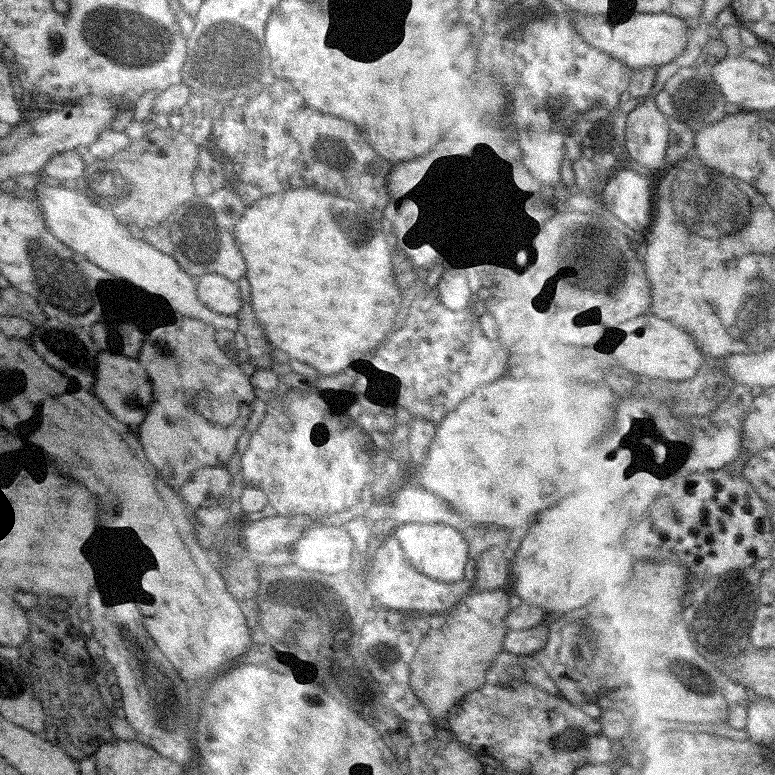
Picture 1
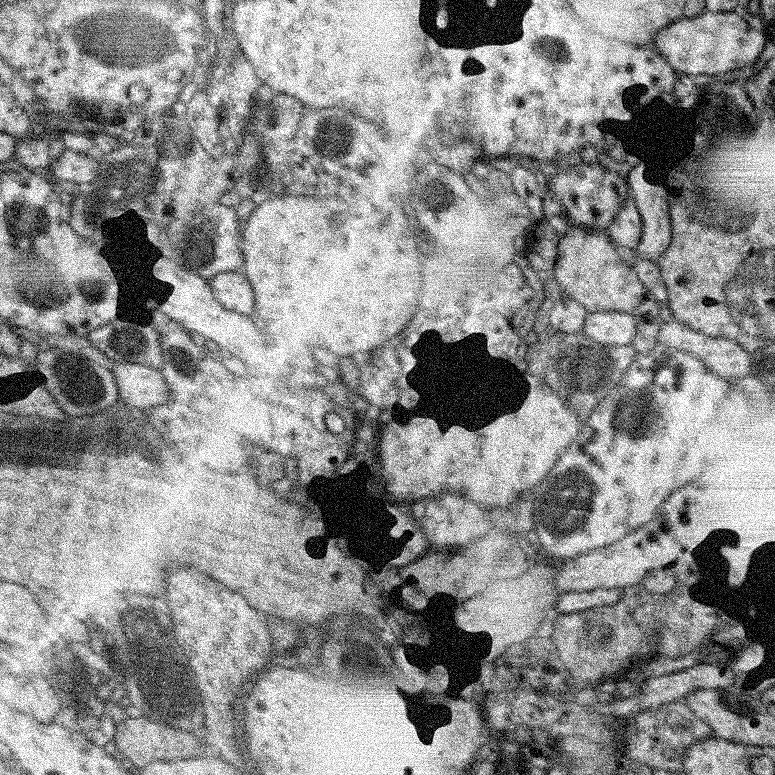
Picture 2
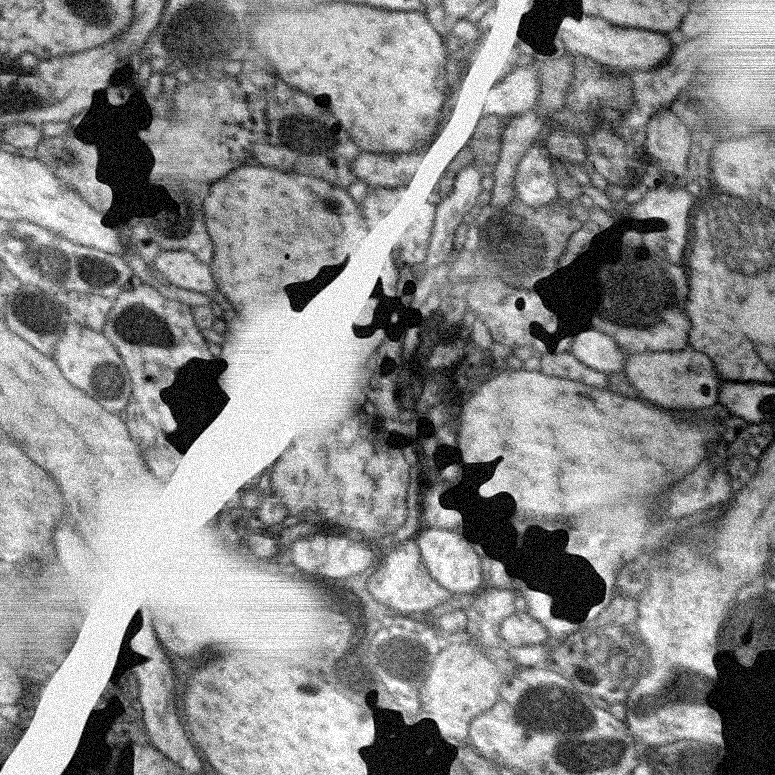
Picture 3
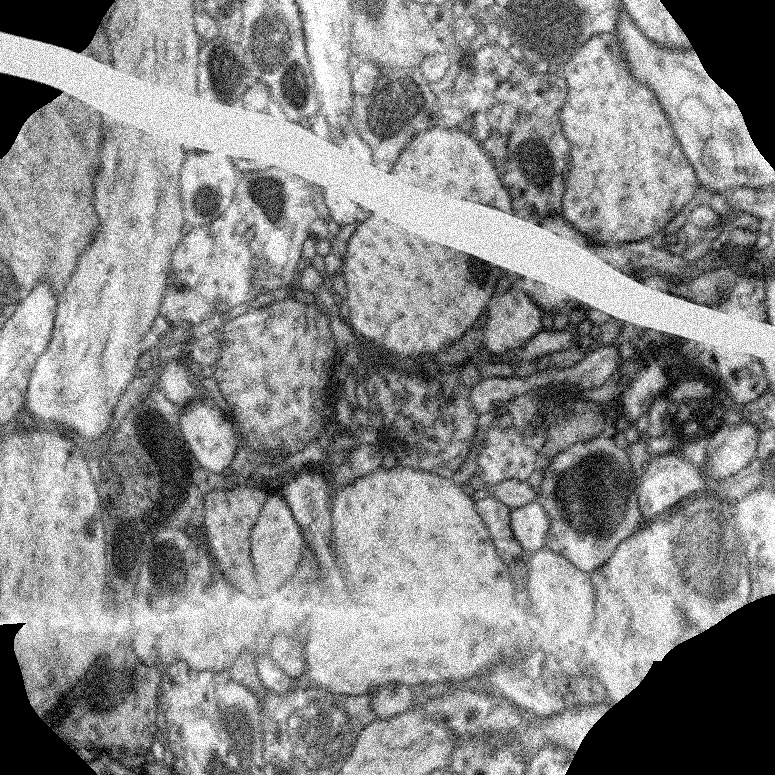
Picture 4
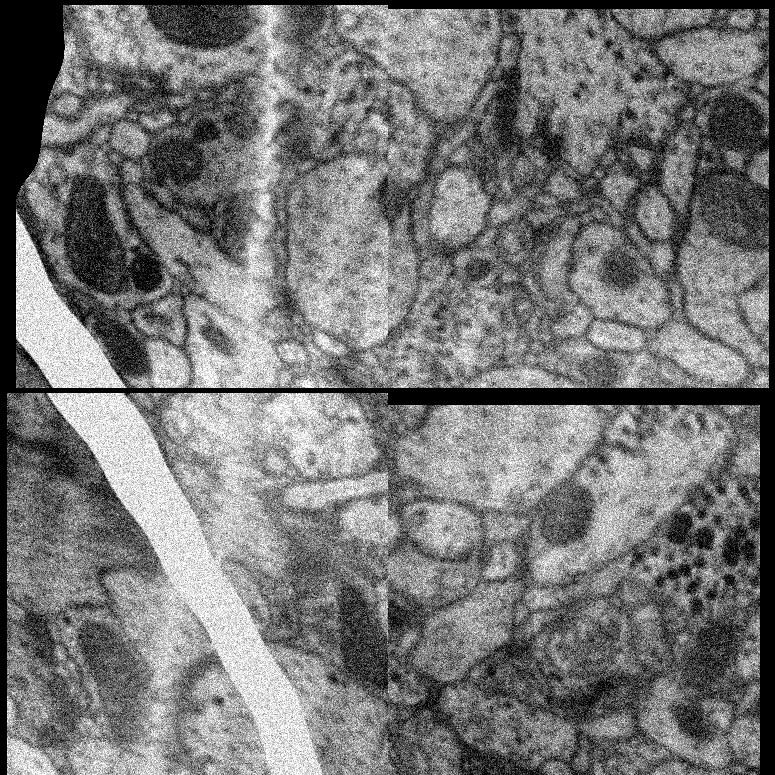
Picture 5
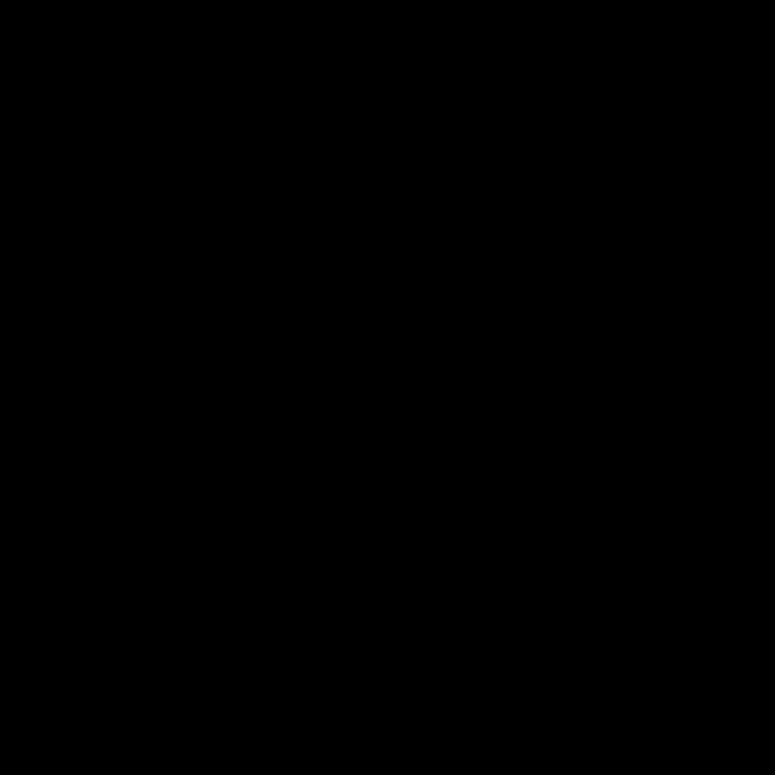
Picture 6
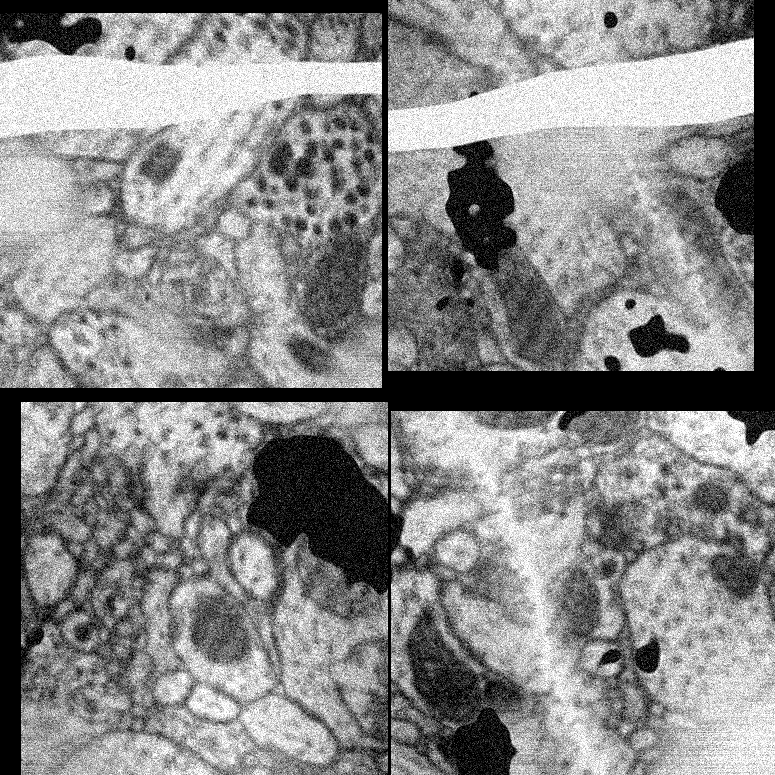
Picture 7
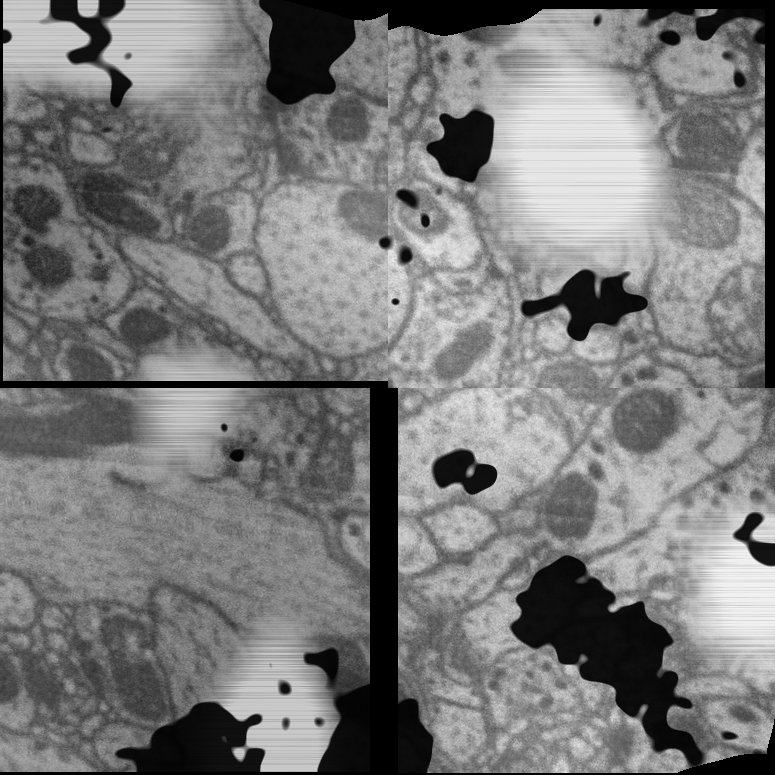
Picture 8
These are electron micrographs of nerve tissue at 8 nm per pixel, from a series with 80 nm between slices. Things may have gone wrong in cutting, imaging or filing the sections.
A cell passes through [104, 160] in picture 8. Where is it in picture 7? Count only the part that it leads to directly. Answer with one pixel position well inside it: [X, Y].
[461, 551]

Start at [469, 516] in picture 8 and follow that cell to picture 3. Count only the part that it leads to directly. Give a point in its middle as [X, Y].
[449, 558]

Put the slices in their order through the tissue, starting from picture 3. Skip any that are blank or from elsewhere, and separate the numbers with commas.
3, 4, 1, 7, 5, 2, 8

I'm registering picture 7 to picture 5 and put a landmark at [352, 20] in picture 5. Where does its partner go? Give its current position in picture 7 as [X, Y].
[662, 417]

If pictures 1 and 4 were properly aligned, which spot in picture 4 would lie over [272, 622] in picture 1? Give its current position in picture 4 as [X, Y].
[125, 450]

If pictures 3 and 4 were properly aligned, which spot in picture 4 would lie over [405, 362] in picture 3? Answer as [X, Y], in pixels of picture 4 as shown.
[400, 385]

